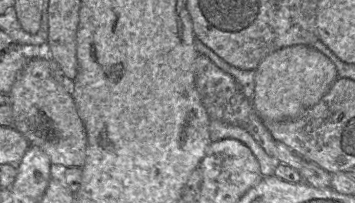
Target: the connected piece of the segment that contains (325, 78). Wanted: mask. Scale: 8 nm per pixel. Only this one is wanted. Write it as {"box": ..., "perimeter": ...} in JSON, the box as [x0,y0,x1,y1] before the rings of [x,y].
{"box":[253,45,337,121],"perimeter":[[[294,45],[267,55],[254,70],[253,108],[262,121],[295,119],[317,104],[337,80],[333,62],[310,45]]]}

